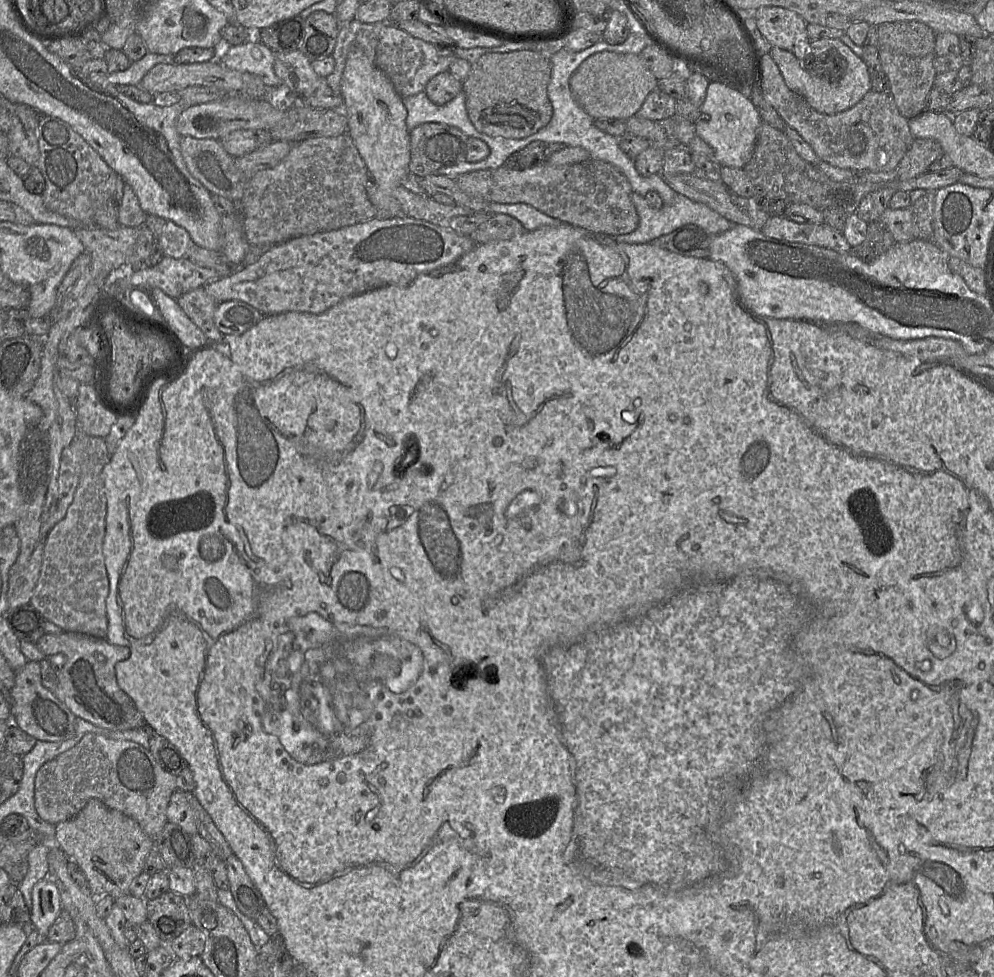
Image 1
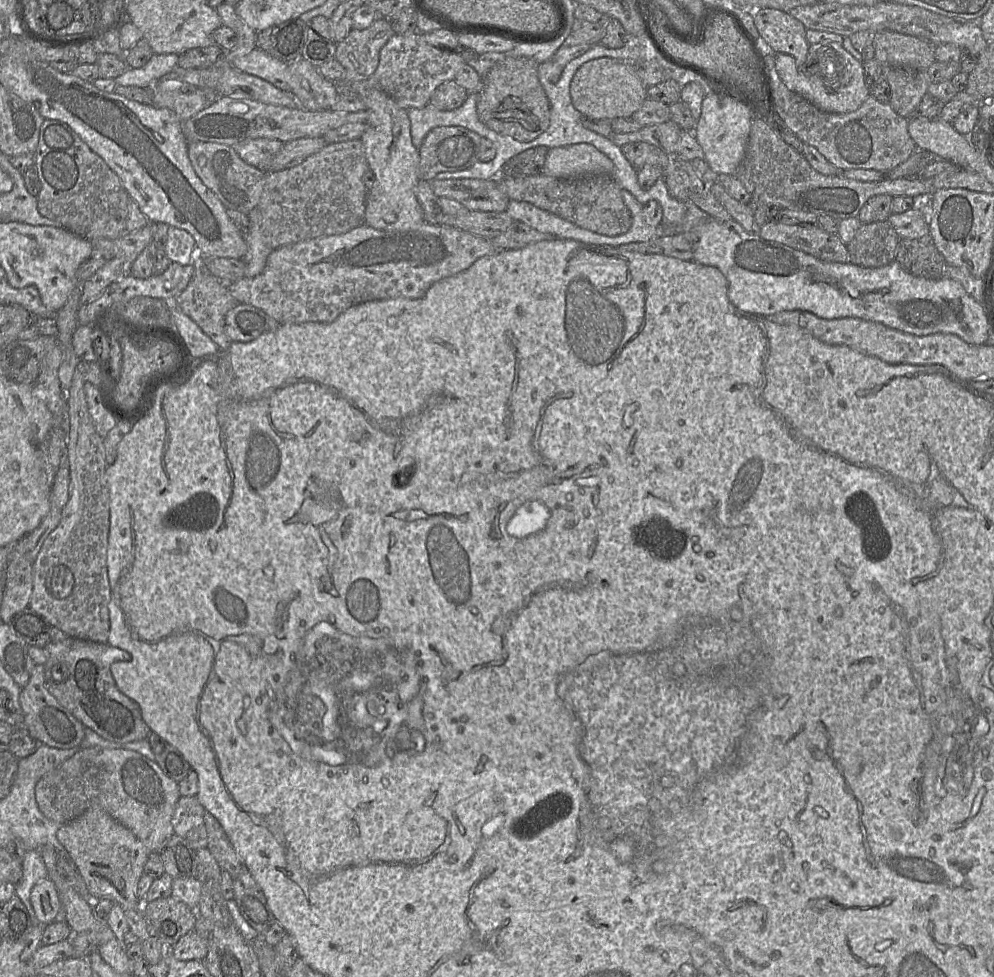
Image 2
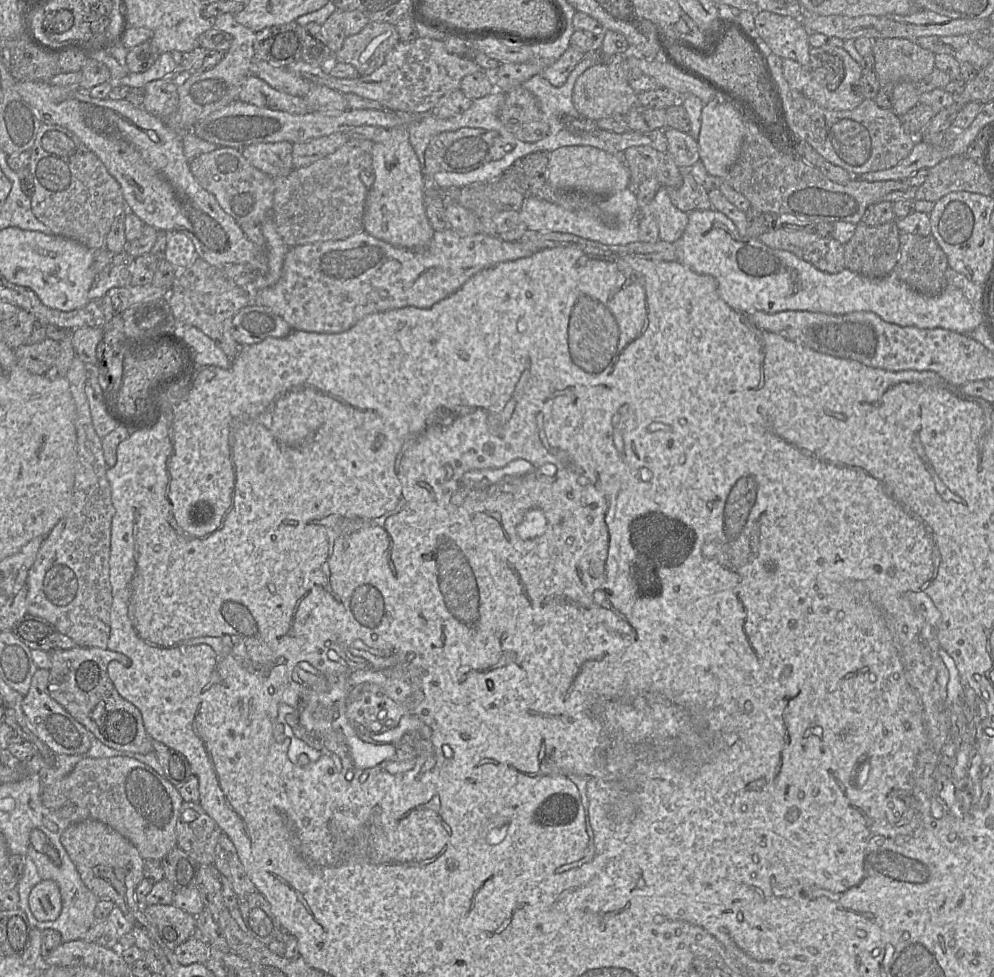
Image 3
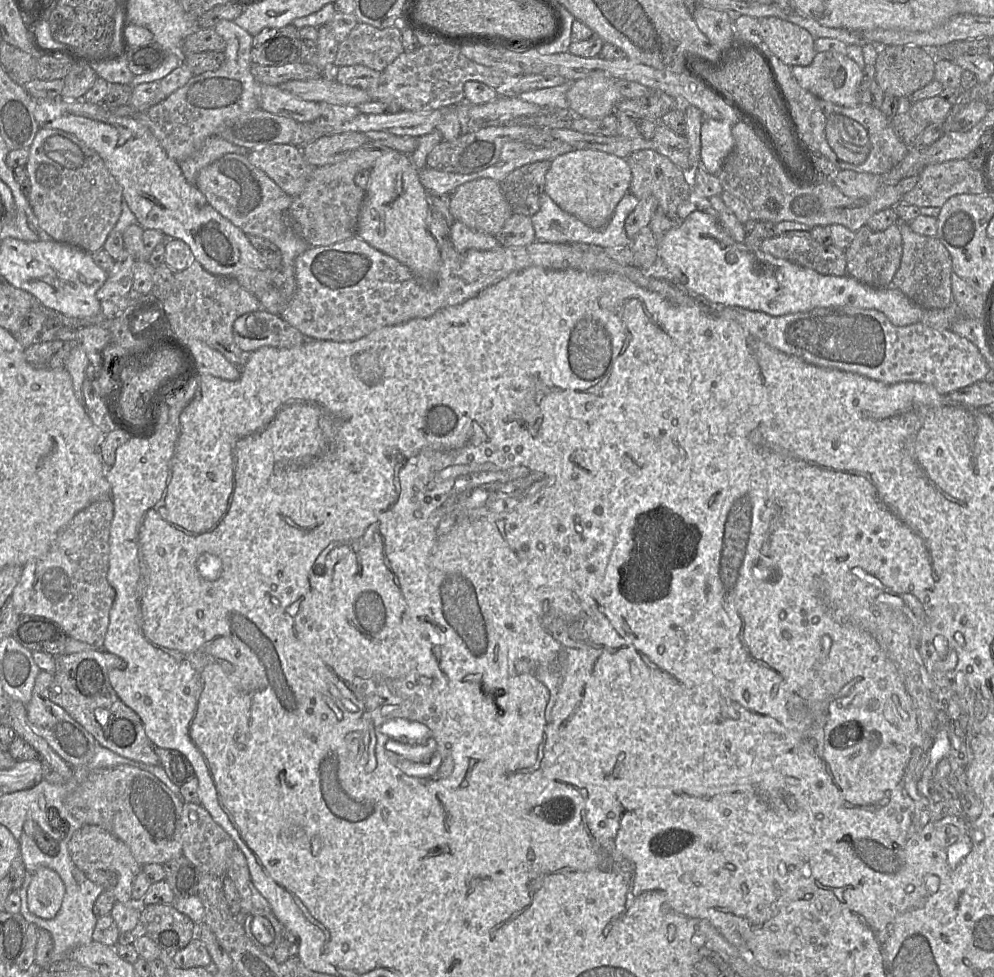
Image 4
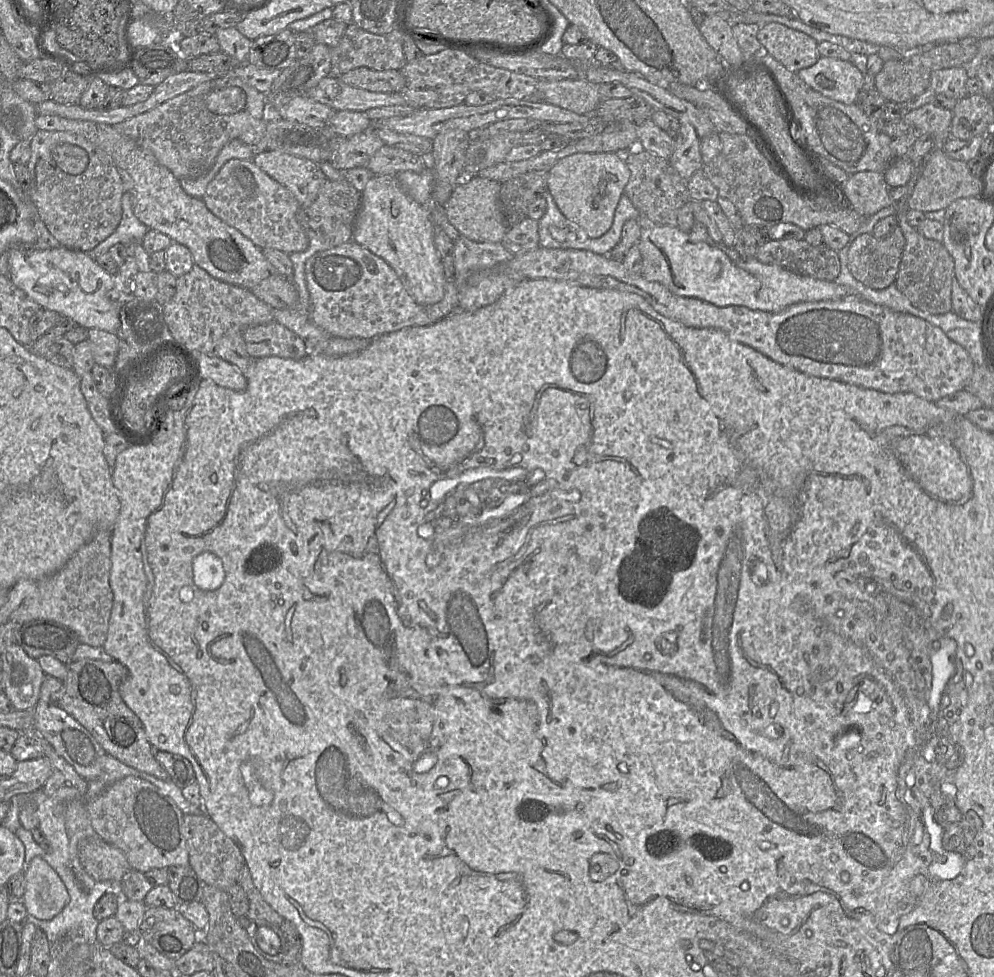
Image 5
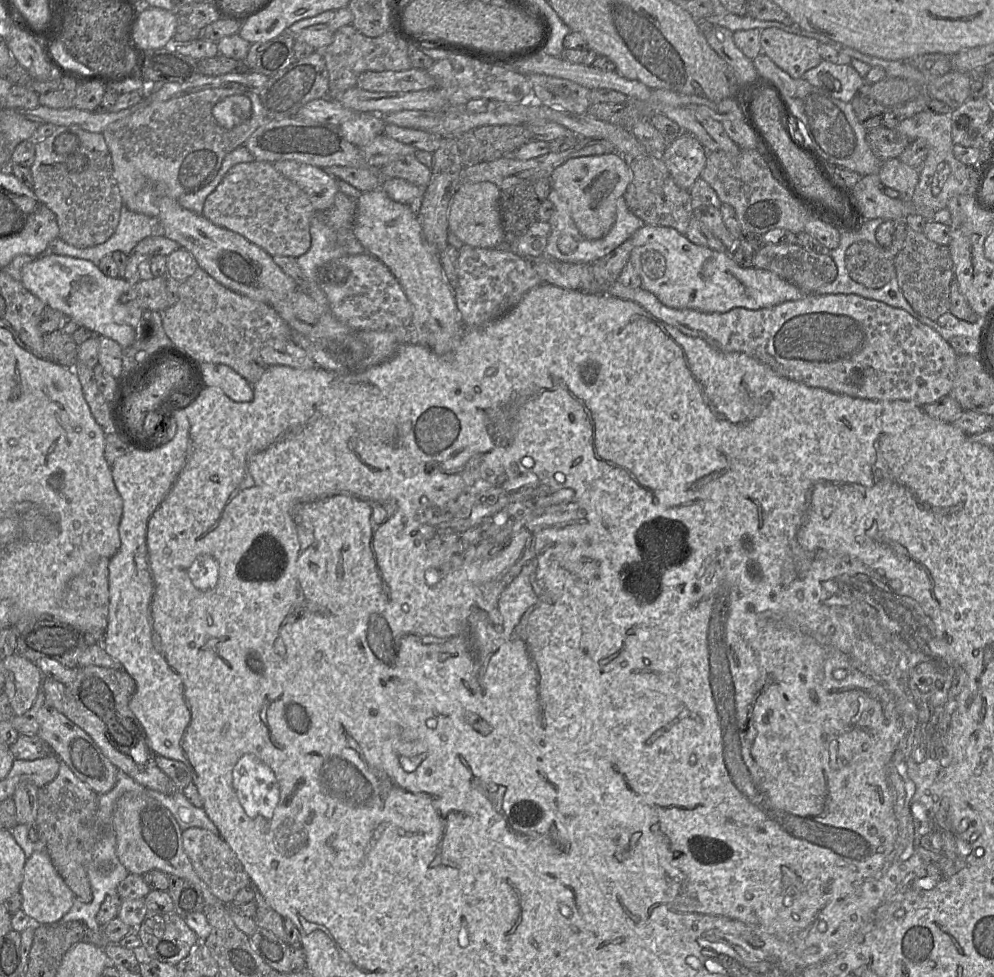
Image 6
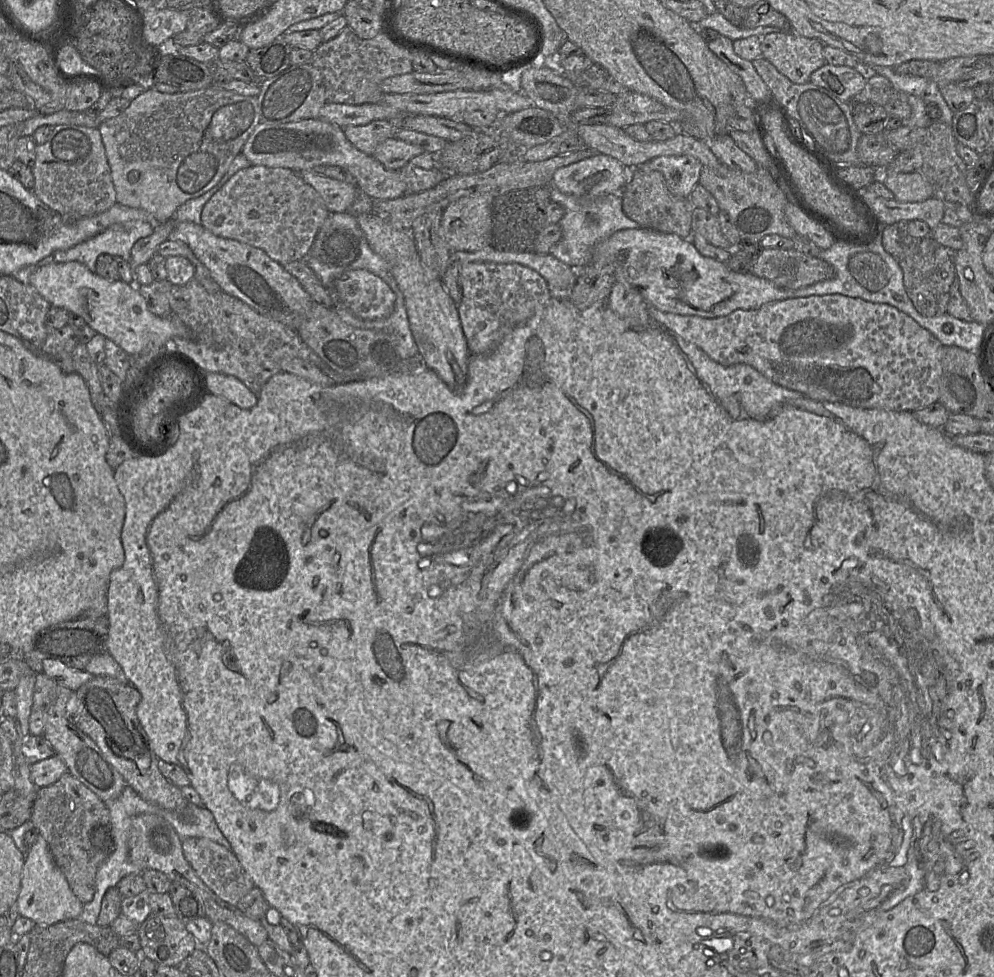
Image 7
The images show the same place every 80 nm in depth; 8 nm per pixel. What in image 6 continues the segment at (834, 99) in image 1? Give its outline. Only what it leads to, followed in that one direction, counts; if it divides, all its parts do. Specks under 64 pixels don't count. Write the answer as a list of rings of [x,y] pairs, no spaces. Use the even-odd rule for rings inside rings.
[[[824,59],[806,71],[803,79],[845,103],[853,100],[865,81],[850,64],[839,65]]]

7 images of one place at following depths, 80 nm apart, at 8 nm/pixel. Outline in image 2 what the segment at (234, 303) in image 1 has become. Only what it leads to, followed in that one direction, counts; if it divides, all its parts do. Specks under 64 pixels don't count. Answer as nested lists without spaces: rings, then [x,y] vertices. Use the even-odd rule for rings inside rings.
[[[237,303],[225,316],[225,331],[232,342],[253,341],[279,325],[263,310],[245,303]]]

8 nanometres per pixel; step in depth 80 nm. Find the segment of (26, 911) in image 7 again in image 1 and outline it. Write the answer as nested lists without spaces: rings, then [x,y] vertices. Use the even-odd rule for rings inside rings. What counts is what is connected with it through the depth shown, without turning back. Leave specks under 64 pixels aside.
[[[50,879],[38,881],[32,889],[31,925],[42,940],[46,940],[48,931],[62,910],[61,898],[57,886]]]

